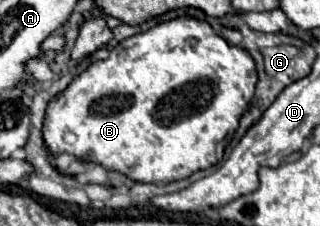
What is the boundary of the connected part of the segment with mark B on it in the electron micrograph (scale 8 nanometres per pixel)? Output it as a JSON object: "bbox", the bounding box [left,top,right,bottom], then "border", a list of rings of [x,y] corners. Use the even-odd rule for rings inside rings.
{"bbox":[43,16,257,184],"border":[[[189,16],[175,18],[175,20],[169,20],[169,22],[161,22],[161,24],[153,26],[147,32],[135,34],[135,36],[119,42],[111,50],[107,60],[93,62],[63,92],[59,92],[47,104],[47,112],[45,112],[45,118],[43,118],[43,142],[45,142],[45,146],[47,146],[47,150],[49,150],[49,154],[53,158],[59,156],[59,154],[69,152],[81,162],[97,162],[105,170],[121,172],[121,174],[125,174],[127,178],[131,178],[135,182],[143,182],[143,184],[177,182],[177,180],[189,178],[197,170],[211,168],[213,164],[217,164],[223,158],[223,152],[225,152],[225,146],[229,142],[229,136],[235,132],[235,126],[239,126],[239,114],[243,114],[243,110],[247,110],[247,102],[251,102],[251,94],[255,92],[255,82],[257,82],[255,62],[247,54],[247,50],[243,50],[239,46],[231,46],[207,22],[201,22],[201,20],[189,18]]]}

